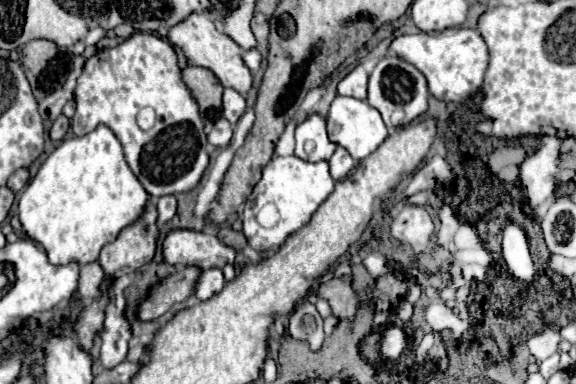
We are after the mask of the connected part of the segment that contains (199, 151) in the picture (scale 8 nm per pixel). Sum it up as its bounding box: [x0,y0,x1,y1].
[72,32,208,198]

